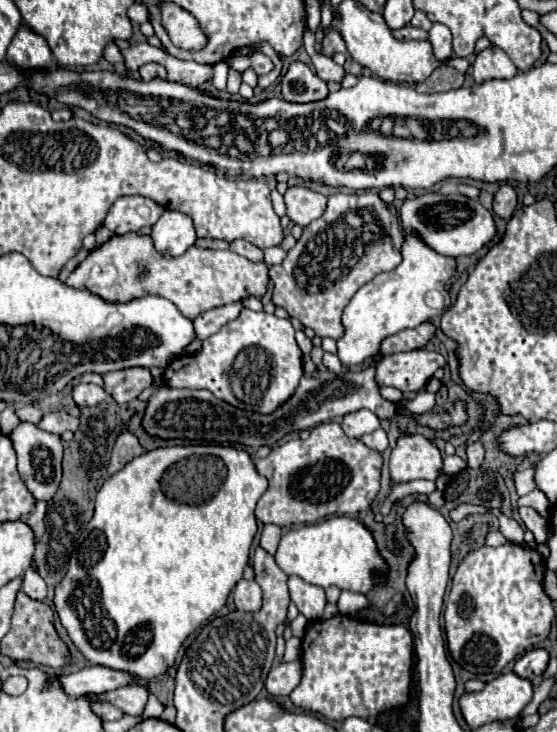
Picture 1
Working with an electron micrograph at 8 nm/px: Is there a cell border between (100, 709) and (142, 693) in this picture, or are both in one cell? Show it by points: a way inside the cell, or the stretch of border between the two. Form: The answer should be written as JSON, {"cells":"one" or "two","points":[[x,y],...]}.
{"cells":"two","points":[[91,703],[110,703],[113,704],[116,708],[120,708],[120,710],[122,710],[124,714]]}

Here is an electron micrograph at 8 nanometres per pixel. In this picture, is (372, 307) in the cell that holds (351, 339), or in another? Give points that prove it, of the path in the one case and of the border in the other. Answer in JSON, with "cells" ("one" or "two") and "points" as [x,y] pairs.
{"cells":"one","points":[[361,323]]}

